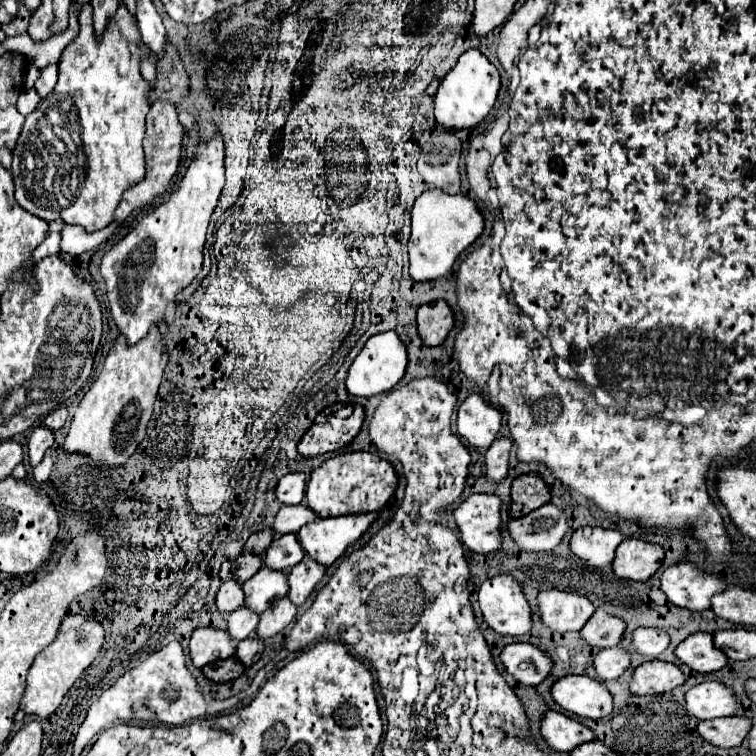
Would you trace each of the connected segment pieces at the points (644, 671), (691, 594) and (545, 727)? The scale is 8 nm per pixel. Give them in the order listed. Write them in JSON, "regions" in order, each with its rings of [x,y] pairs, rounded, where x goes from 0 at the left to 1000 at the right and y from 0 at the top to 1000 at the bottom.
{"regions":[[[[864,872],[840,885],[835,901],[835,917],[869,919],[888,914],[903,903],[906,903],[906,893],[896,880]]],[[[906,739],[877,755],[874,779],[890,800],[911,808],[933,808],[940,806],[940,790],[962,779],[962,769],[925,755],[919,745]]],[[[726,940],[718,948],[716,972],[726,983],[726,988],[731,988],[734,993],[747,993],[747,996],[758,993],[761,988],[766,988],[771,983],[790,980],[790,972],[784,964],[779,964],[776,959],[766,956],[763,951],[755,951],[747,943],[737,943],[737,940]]]]}

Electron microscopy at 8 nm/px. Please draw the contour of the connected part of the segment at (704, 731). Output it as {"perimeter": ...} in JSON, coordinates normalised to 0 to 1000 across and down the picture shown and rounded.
{"perimeter":[[[954,948],[954,951],[940,951],[940,954],[925,954],[922,967],[933,980],[948,988],[975,988],[980,980],[988,975],[993,967],[996,954],[988,948]]]}

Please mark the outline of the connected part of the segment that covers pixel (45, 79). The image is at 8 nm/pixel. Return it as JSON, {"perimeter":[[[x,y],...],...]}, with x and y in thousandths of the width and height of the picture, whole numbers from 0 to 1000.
{"perimeter":[[[62,86],[60,91],[54,91],[54,102],[46,110],[46,120],[52,123],[54,131],[60,131],[70,120],[73,110],[75,110],[75,86]]]}

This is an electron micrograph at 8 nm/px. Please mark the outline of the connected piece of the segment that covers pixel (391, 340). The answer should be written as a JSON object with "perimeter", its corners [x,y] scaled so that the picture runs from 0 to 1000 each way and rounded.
{"perimeter":[[[522,438],[499,440],[483,454],[480,464],[467,478],[462,496],[459,496],[459,504],[456,504],[459,517],[470,525],[491,525],[491,522],[517,517],[536,496],[536,485],[538,485],[538,459],[528,448],[528,443]]]}

